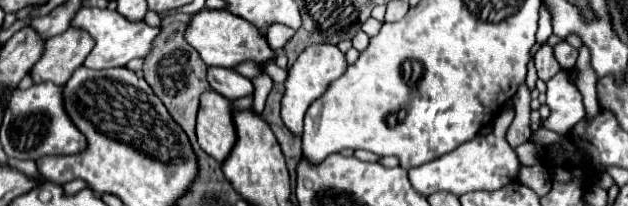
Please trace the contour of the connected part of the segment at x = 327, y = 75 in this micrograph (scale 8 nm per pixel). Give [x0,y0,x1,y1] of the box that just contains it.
[281,44,347,136]

